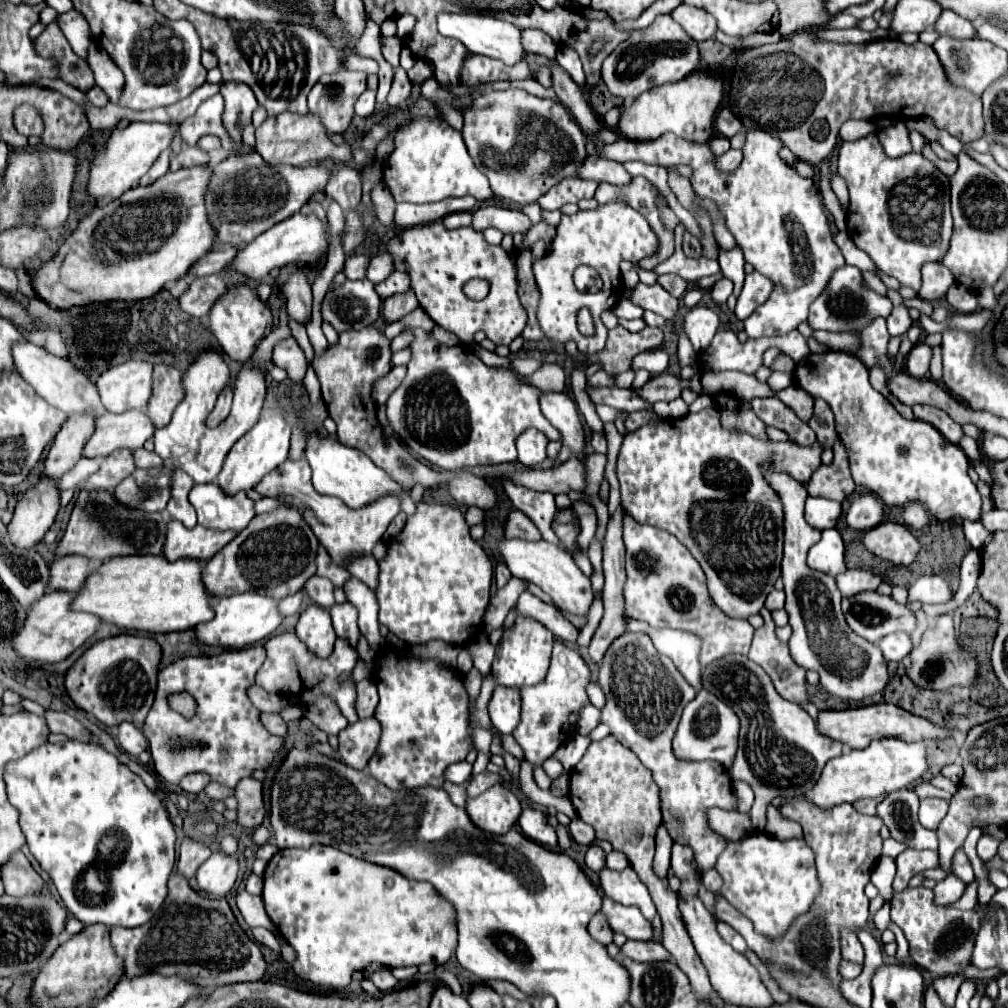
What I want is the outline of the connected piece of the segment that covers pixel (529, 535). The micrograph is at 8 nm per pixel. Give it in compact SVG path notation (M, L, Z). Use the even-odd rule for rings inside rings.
M512 510L506 516L504 522L504 534L512 536L512 538L524 538L524 540L540 540L540 532L538 528L534 528L532 520L528 516L524 516L520 510Z

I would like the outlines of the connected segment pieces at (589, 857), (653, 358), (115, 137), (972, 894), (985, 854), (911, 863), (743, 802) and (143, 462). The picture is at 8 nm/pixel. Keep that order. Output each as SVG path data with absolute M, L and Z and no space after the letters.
M596 844L588 848L586 858L584 858L586 866L588 866L590 870L594 870L594 872L600 872L600 870L604 868L604 860L606 860L606 854L604 854L604 850L602 850L600 846L596 846Z
M652 350L652 352L642 352L632 360L634 370L648 370L652 376L664 372L668 366L668 354L664 350Z
M132 122L124 130L114 130L106 142L106 148L96 156L90 166L90 184L88 192L94 198L118 198L122 192L130 190L138 184L138 180L150 170L154 160L172 148L172 140L178 132L178 124L162 124L162 122Z
M974 880L974 882L972 882L968 888L966 888L964 896L962 896L958 902L954 902L952 906L954 906L954 908L960 908L960 910L972 910L972 908L976 908L976 906L978 906L976 890L978 890L978 882Z
M982 836L980 840L978 840L978 846L976 846L976 850L978 850L978 856L980 858L984 858L984 860L988 860L988 858L992 858L994 854L996 854L996 850L998 850L998 840L994 840L992 836Z
M904 850L896 856L898 872L894 878L894 890L904 890L914 874L936 868L938 865L939 857L936 850Z
M736 780L734 790L736 790L736 812L748 812L754 802L754 792L752 792L750 784Z
M144 448L134 450L134 462L136 462L136 468L152 468L152 466L162 466L162 460L160 460L154 452L148 452L148 450L144 450Z

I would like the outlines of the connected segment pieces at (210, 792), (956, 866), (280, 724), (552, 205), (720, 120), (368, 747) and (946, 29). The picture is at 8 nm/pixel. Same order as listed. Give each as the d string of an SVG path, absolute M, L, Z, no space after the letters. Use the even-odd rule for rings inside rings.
M210 782L210 784L204 788L204 794L206 794L208 798L222 800L222 796L232 796L234 790L232 790L232 788L226 788L226 786L218 784L218 782Z
M962 848L954 854L954 860L952 860L952 872L954 872L964 884L970 884L970 882L974 880L972 864L970 864L970 860L968 860L968 856L964 854Z
M260 712L260 720L262 720L262 724L268 728L270 734L276 734L276 736L284 736L284 734L286 734L286 722L284 722L278 714Z
M582 178L562 180L562 184L554 186L550 192L546 192L546 196L540 196L538 204L544 210L558 210L568 202L578 204L578 200L594 198L596 188L598 188L598 182L594 182L594 180L582 180Z
M722 108L714 118L714 130L726 138L732 138L736 132L740 132L740 128L742 122L728 108Z
M364 718L348 724L340 734L340 756L350 768L364 770L380 740L380 724L376 718Z
M944 10L938 18L938 22L934 24L934 28L940 32L940 34L946 34L946 36L954 36L954 38L974 38L976 36L976 30L972 26L972 22L968 22L966 18L958 16L956 12L950 12L950 10Z

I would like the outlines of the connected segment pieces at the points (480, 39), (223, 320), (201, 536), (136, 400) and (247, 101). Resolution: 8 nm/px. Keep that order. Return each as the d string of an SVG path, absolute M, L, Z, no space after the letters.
M440 12L438 30L442 36L460 40L470 52L502 60L504 64L510 64L510 66L520 62L526 56L526 52L520 44L520 28L516 28L510 22L502 22L494 16L486 16L486 14L478 14L478 12Z
M248 284L230 286L228 292L220 296L220 300L216 300L208 312L208 330L232 360L246 362L258 346L258 340L262 340L272 330L272 312Z
M168 522L166 548L164 556L168 560L178 558L196 558L208 562L216 552L220 552L238 532L234 530L212 530L206 526L196 526L192 530L184 528L178 522Z
M126 360L102 372L96 380L102 404L108 412L120 414L130 408L144 410L152 392L152 368L148 360Z
M222 82L220 86L220 94L226 100L226 110L224 110L224 126L228 130L228 134L232 136L234 142L240 142L242 138L242 128L246 124L252 122L252 112L256 110L258 102L254 92L242 84L242 82Z

